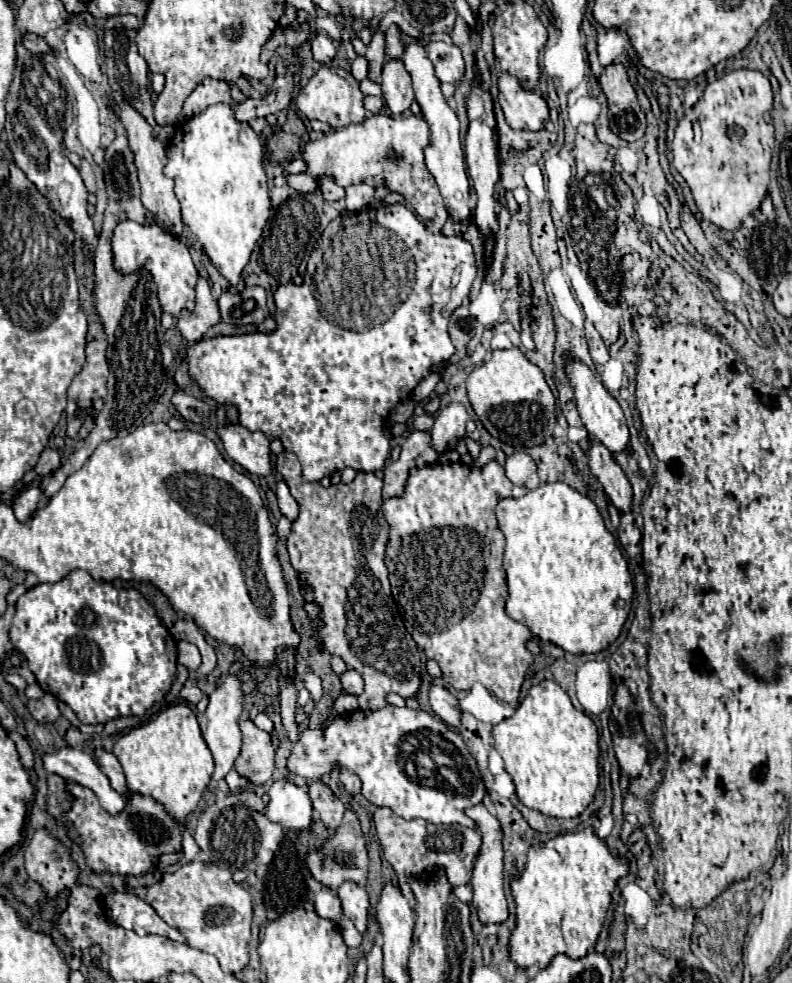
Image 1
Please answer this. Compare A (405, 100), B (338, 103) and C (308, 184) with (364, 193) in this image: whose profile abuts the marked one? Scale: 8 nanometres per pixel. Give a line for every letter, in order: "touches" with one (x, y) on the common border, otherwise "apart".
A: apart
B: apart
C: apart

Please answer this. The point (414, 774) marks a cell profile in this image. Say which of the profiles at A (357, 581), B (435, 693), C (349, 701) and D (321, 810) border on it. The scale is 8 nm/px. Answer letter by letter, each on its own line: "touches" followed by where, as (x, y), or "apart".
A: touches (371, 709)
B: touches (445, 722)
C: touches (347, 714)
D: touches (317, 780)

